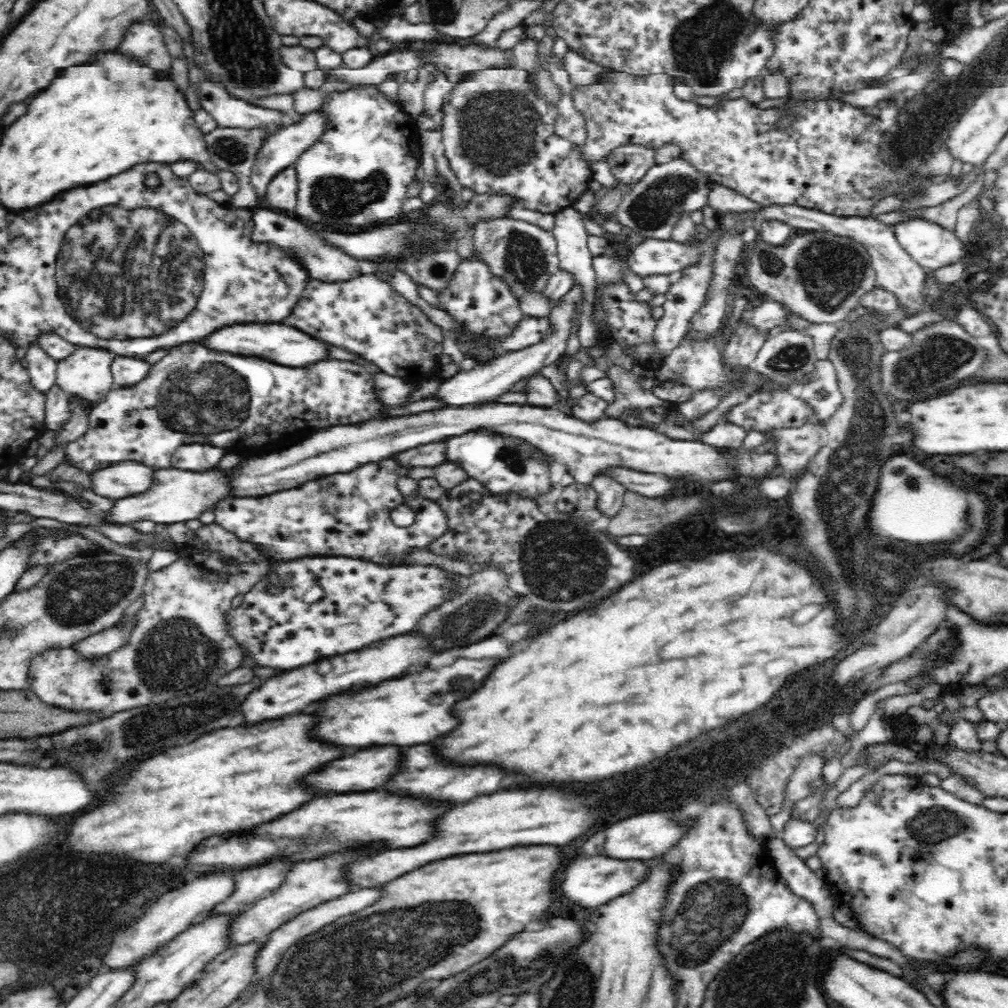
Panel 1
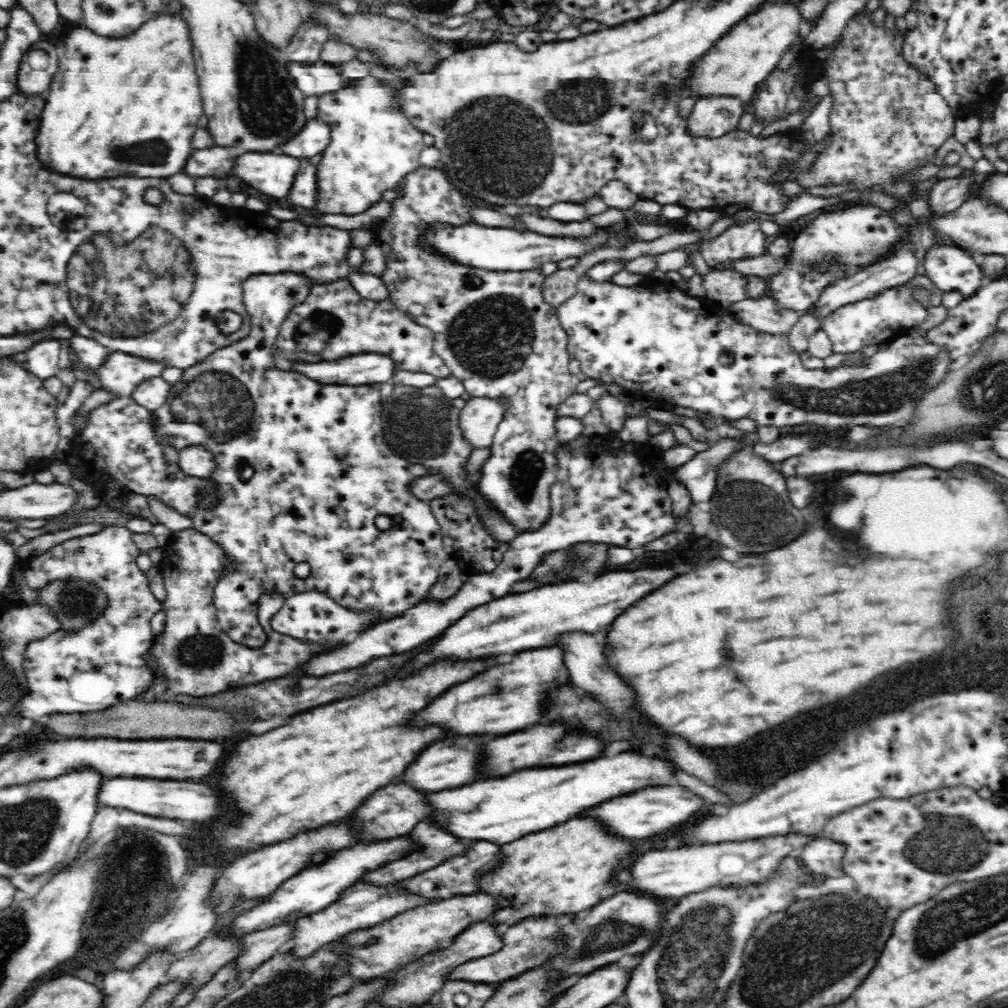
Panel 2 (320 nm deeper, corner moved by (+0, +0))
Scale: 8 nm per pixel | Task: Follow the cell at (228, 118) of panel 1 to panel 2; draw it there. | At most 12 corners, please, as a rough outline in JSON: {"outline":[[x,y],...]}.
{"outline":[[312,119],[289,143],[284,154],[301,159],[323,152],[331,128]]}

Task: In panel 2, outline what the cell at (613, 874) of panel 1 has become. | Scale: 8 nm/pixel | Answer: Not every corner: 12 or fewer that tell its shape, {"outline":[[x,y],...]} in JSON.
{"outline":[[788,832],[654,850],[632,866],[638,888],[682,898],[718,880],[758,880],[822,833]]}

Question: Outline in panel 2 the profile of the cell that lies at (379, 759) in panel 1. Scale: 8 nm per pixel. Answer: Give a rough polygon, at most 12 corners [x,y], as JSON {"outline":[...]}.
{"outline":[[482,740],[434,742],[402,782],[438,792],[474,780],[474,748]]}

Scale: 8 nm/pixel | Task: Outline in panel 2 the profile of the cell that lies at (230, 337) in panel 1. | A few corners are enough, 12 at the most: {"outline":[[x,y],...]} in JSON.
{"outline":[[390,355],[296,363],[322,384],[380,385],[398,368]]}

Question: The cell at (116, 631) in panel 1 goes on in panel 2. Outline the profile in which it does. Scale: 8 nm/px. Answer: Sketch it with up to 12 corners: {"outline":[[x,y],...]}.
{"outline":[[124,526],[34,556],[30,589],[78,579],[106,608],[25,648],[18,715],[104,710],[154,678],[162,610]]}

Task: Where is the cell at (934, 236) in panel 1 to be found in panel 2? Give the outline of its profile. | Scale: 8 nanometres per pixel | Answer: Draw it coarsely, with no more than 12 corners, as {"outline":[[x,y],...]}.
{"outline":[[932,245],[927,277],[970,298],[985,285],[976,257]]}

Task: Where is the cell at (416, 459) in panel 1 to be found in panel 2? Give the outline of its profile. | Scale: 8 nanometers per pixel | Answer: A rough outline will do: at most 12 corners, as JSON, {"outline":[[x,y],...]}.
{"outline":[[472,397],[460,429],[474,449],[492,444],[510,401]]}

